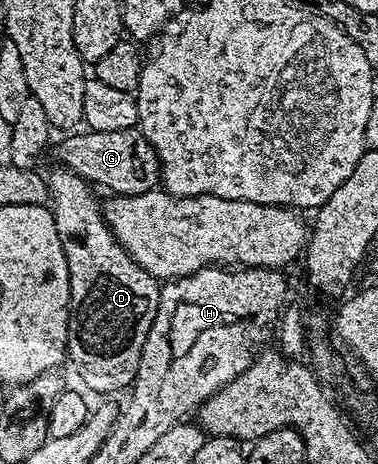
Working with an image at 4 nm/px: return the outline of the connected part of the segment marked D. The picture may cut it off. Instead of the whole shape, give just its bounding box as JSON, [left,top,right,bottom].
[47,168,161,396]

